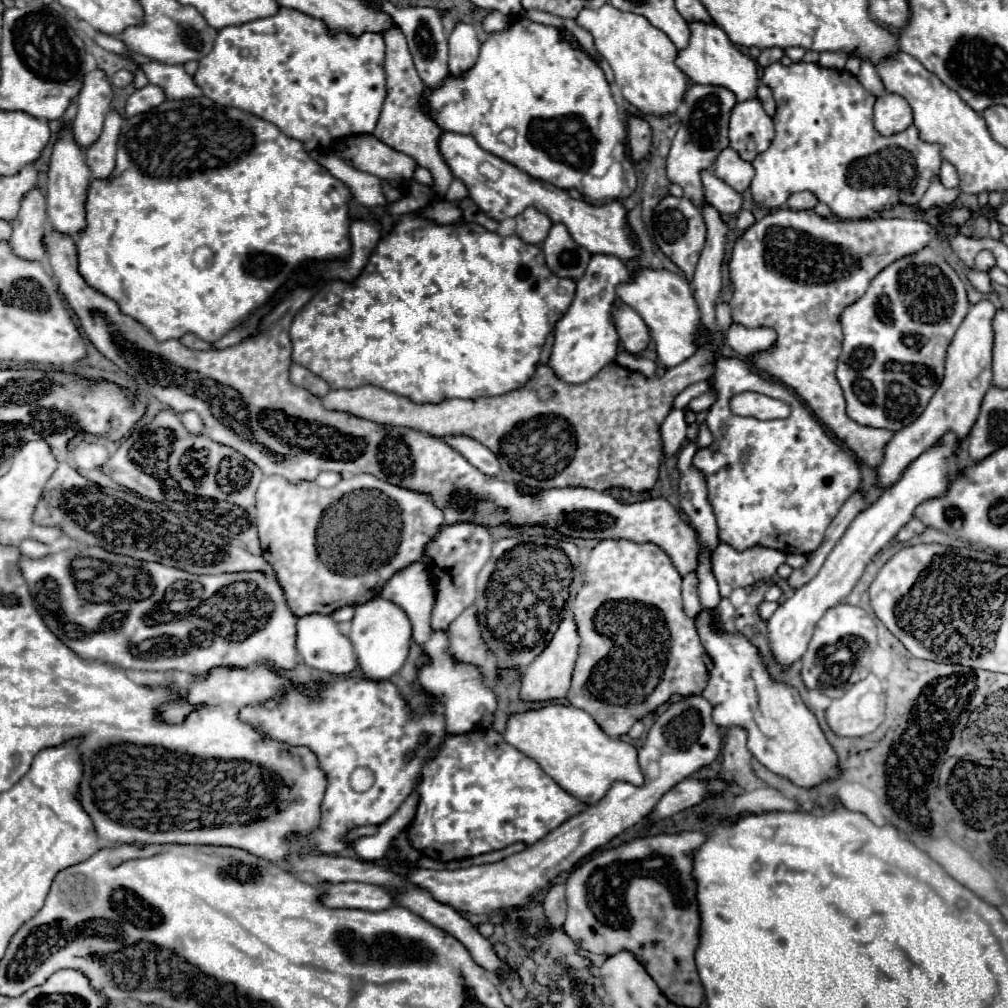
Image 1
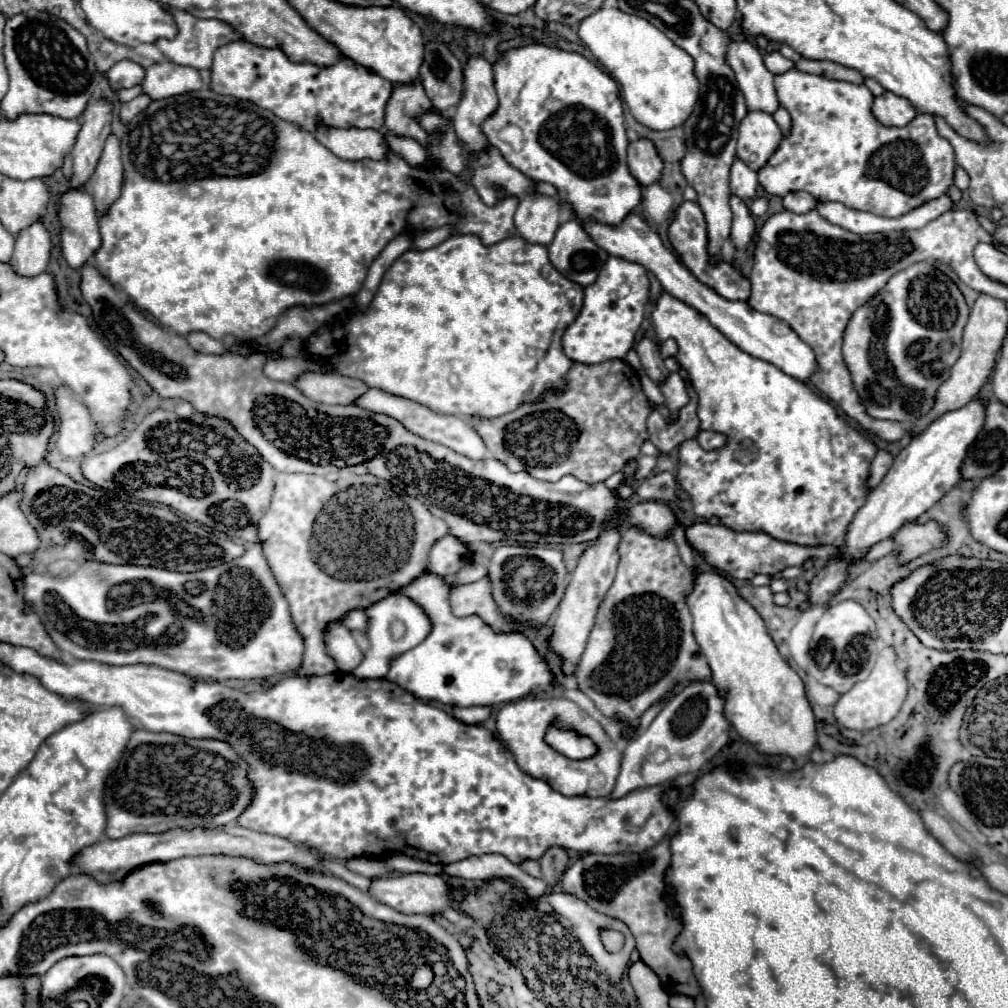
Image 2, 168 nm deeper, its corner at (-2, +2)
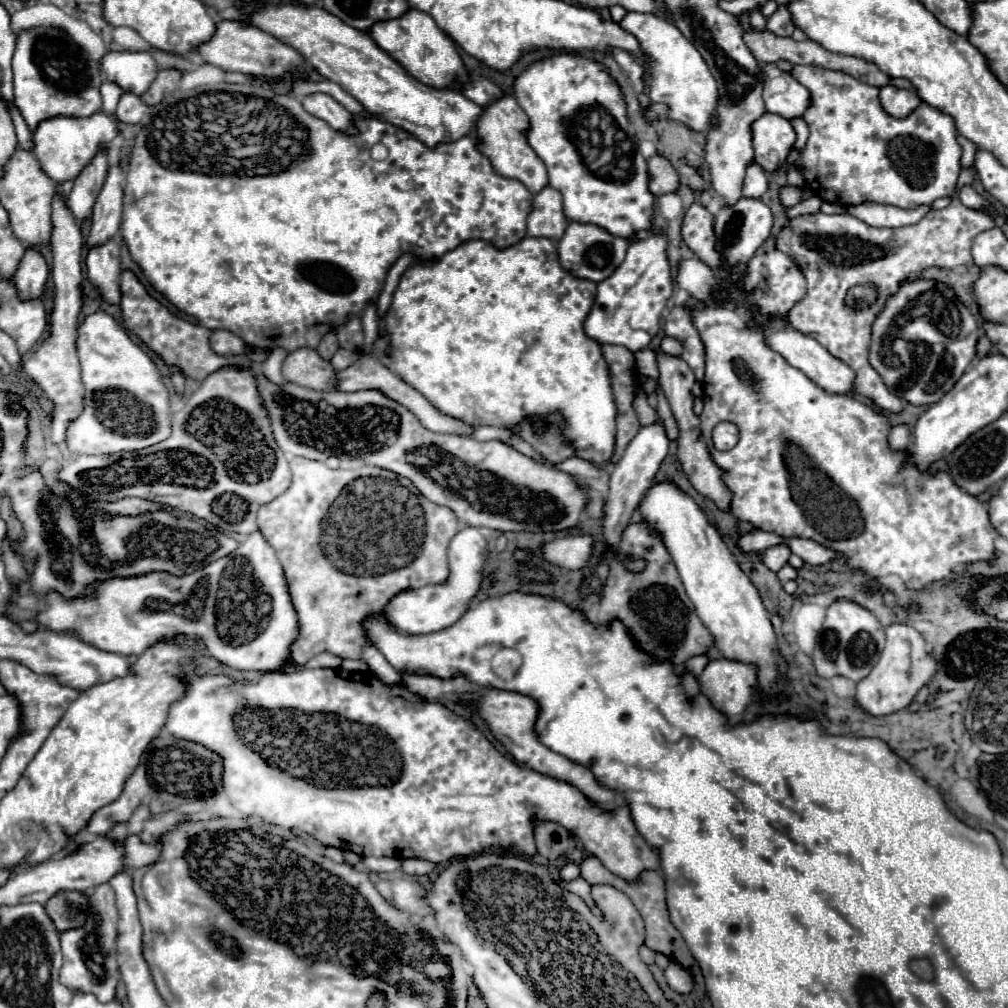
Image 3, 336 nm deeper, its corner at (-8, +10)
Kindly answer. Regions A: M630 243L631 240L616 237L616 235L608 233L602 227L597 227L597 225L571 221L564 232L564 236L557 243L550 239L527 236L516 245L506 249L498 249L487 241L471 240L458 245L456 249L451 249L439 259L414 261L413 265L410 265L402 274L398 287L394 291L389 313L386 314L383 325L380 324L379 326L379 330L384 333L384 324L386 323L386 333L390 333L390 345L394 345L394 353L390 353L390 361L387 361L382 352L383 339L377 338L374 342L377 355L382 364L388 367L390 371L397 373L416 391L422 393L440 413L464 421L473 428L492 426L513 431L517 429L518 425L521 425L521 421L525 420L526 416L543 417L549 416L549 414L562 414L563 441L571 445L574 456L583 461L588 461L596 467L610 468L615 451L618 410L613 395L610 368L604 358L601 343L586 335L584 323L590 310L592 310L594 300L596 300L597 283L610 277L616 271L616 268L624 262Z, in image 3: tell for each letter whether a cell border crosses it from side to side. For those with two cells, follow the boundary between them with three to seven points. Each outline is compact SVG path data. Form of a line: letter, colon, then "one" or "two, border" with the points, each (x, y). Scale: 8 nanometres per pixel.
A: two, border (556, 243), (559, 264), (571, 275), (592, 280), (596, 284)

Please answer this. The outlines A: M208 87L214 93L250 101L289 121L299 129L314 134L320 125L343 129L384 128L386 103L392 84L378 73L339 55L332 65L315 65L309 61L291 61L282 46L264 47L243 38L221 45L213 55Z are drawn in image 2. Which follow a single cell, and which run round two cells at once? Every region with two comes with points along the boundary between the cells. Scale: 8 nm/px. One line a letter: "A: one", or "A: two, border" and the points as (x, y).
A: one

